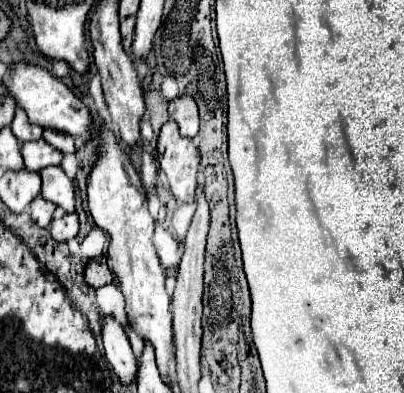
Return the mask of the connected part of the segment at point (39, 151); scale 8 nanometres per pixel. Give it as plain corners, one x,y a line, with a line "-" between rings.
43,138
37,142
25,142
21,146
21,154
25,160
25,168
31,172
39,172
45,166
59,166
63,160
63,154
49,146

